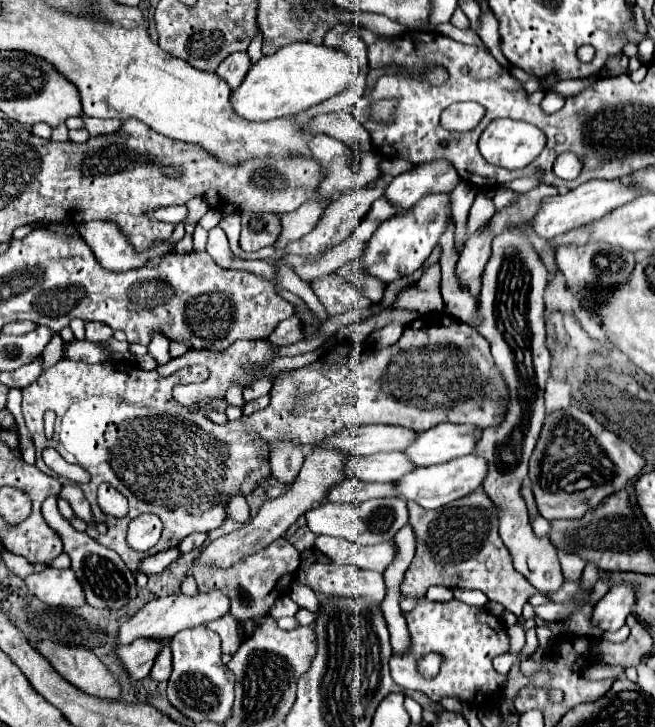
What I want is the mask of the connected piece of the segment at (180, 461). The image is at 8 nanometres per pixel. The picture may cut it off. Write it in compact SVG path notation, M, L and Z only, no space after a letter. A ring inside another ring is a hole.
M431 312L431 314L419 316L417 320L413 320L411 324L405 326L401 338L399 338L393 346L381 348L379 352L373 352L373 354L365 354L361 348L355 348L355 346L351 346L351 344L339 344L335 350L329 350L329 352L327 352L323 358L319 358L317 362L313 362L313 364L309 364L309 366L303 366L303 368L297 368L297 370L291 370L291 372L285 372L281 378L277 378L277 380L275 380L275 386L273 386L273 392L271 392L271 404L269 404L265 410L259 410L259 412L255 412L255 414L251 414L251 416L241 416L239 420L227 422L225 426L213 424L205 414L201 414L201 412L197 412L197 410L187 410L187 408L183 408L183 406L181 406L179 402L175 402L173 396L171 396L171 390L173 390L175 384L203 382L203 380L207 380L207 378L209 378L209 370L207 370L205 366L187 366L187 368L181 368L179 372L175 372L175 374L163 378L163 376L159 376L155 370L145 372L145 370L137 368L135 364L133 364L133 366L131 366L131 364L121 364L121 362L85 364L85 362L73 362L73 360L69 360L69 358L63 358L63 360L57 362L53 368L43 370L43 374L37 378L37 382L25 386L25 390L23 390L23 404L25 404L23 410L29 408L29 406L33 406L33 436L41 436L41 442L35 442L35 448L37 448L37 462L35 462L35 466L37 466L41 472L57 478L62 485L69 484L70 481L57 475L45 466L45 462L41 460L41 452L43 452L45 448L55 448L67 462L79 464L81 468L85 468L85 470L91 474L91 480L89 480L87 484L79 484L79 488L85 492L85 498L87 498L89 504L91 504L93 522L95 522L95 524L97 524L97 522L105 522L105 524L109 526L109 532L107 532L107 534L99 534L91 524L89 524L89 528L87 528L85 532L87 532L93 540L97 540L99 544L103 544L103 546L115 550L115 552L123 558L123 562L125 562L133 572L139 570L141 560L145 560L145 558L151 556L151 554L157 554L157 552L161 552L161 550L165 550L165 548L177 546L185 536L189 536L189 534L193 534L193 532L211 532L211 530L219 528L219 526L227 520L225 506L229 504L229 498L233 498L233 496L237 496L237 494L241 494L241 496L251 494L257 486L261 486L261 484L271 476L271 466L269 466L271 446L273 446L273 442L279 442L281 438L289 438L289 442L297 442L301 448L307 450L307 448L313 446L313 442L321 442L321 438L329 438L329 436L337 434L337 430L343 430L343 428L349 428L349 426L365 426L365 424L399 424L399 426L405 426L405 428L423 432L423 430L429 430L429 428L433 428L433 426L437 426L437 424L441 424L441 422L457 422L457 424L473 424L477 430L485 430L485 428L489 428L489 426L497 426L497 424L503 420L503 416L505 416L505 404L507 404L507 400L509 400L507 386L505 386L503 378L499 376L499 372L497 372L497 368L495 368L495 364L493 364L493 356L491 356L491 352L489 352L489 342L487 342L485 338L481 338L481 334L477 334L473 328L469 328L469 326L463 324L463 322L457 322L453 316L449 316L449 314L445 314L445 312ZM89 396L99 396L99 398L105 400L105 402L85 402L83 398L89 398ZM45 410L53 410L53 412L57 414L55 436L53 436L51 440L45 438L45 434L43 434L43 414L45 414ZM85 412L87 412L87 418L89 418L89 416L95 418L95 420L91 420L91 422L95 422L95 424L99 422L99 424L101 424L101 426L99 426L101 430L97 430L97 426L93 426L95 436L93 436L93 432L91 432L91 434L87 434L87 432L77 434L77 428L79 428L79 414L85 414ZM103 482L111 484L115 490L119 490L119 492L129 500L129 512L127 512L125 518L109 518L109 516L103 514L103 510L97 506L97 486L103 484ZM143 512L149 512L149 514L159 516L165 528L163 528L163 538L161 538L151 550L147 550L147 552L143 552L143 554L137 554L137 552L133 552L133 550L127 546L127 542L125 542L125 530L127 530L129 520L135 518L135 516L139 516L139 514L143 514Z

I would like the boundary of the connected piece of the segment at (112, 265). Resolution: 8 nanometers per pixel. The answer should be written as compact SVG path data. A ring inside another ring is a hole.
M93 220L93 222L83 222L77 226L77 232L85 238L85 242L91 246L95 258L99 260L99 264L107 270L113 270L113 272L119 272L119 270L131 270L131 268L139 268L143 266L147 260L155 258L155 256L161 256L161 254L167 254L175 248L175 244L185 236L185 222L179 224L179 228L175 228L175 232L171 234L169 242L153 242L153 246L149 246L149 250L137 250L127 238L125 234L121 234L121 228L115 224L115 222L109 222L109 220Z

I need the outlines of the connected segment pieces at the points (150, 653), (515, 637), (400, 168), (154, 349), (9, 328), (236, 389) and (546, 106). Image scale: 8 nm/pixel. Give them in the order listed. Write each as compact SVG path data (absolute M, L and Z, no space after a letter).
M137 638L137 642L131 642L129 646L119 646L117 656L123 660L123 666L127 668L129 676L133 680L141 680L149 676L151 666L161 652L161 646L167 642L145 642L145 638Z
M517 622L517 624L513 624L513 626L507 628L509 640L511 640L511 648L507 652L511 652L511 654L517 652L517 650L521 650L525 646L525 632L523 632L523 628L519 625L519 622Z
M391 158L391 160L381 160L381 172L385 176L397 176L397 174L403 174L407 170L411 170L413 164L407 162L407 160L401 160L401 158Z
M159 332L151 334L151 342L149 342L147 350L157 360L157 364L165 364L165 362L171 360L171 356L169 356L169 338L159 334Z
M23 320L23 322L11 322L3 328L3 334L27 334L31 330L35 330L37 324L35 322L29 322L29 320Z
M237 384L231 386L231 388L227 390L227 396L225 396L225 398L227 398L229 404L233 404L233 406L237 406L237 408L243 410L245 404L243 404L243 388L241 388L241 386L237 386Z
M549 90L547 96L545 96L543 102L541 102L541 106L543 106L543 110L545 110L547 114L553 114L553 112L561 110L563 104L565 104L565 98L563 98L559 92L555 92L555 90Z

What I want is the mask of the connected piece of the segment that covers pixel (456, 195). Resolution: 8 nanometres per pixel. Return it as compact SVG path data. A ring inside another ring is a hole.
M463 182L453 190L453 222L457 226L467 224L469 208L471 208L475 196L477 196L477 192L469 184L463 184Z

